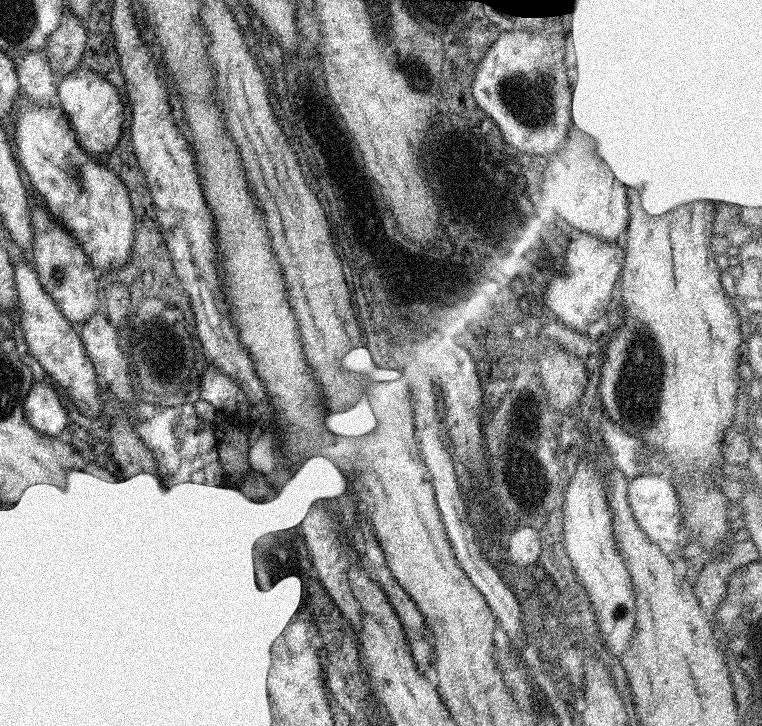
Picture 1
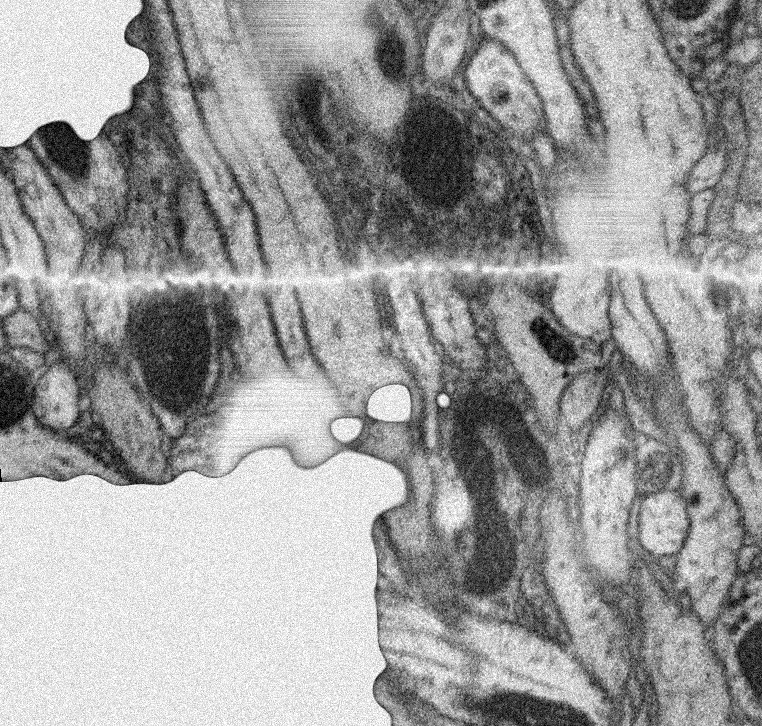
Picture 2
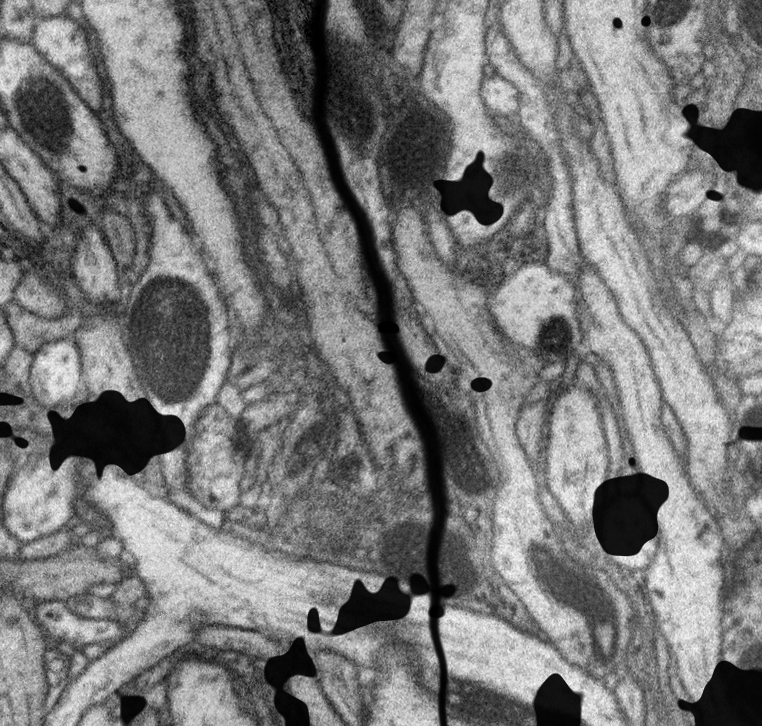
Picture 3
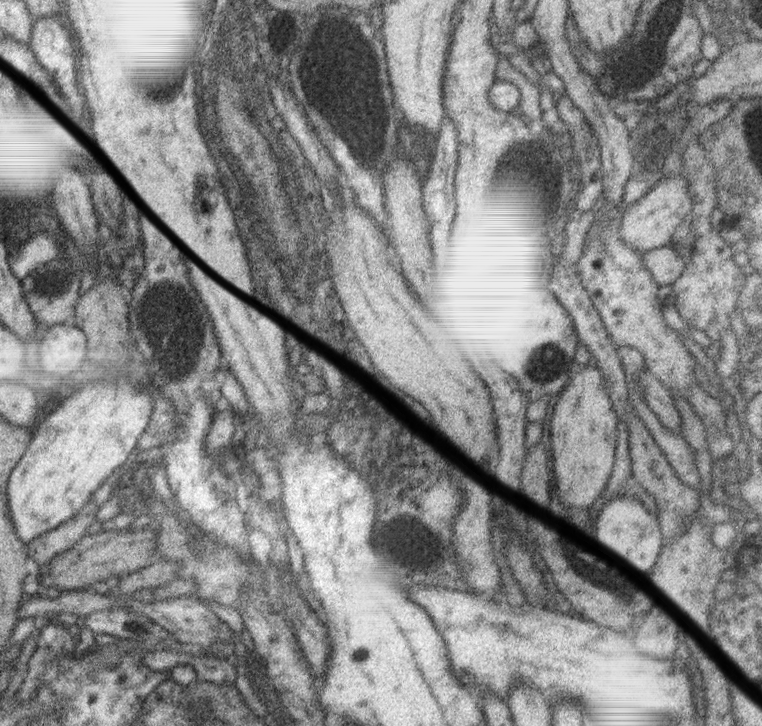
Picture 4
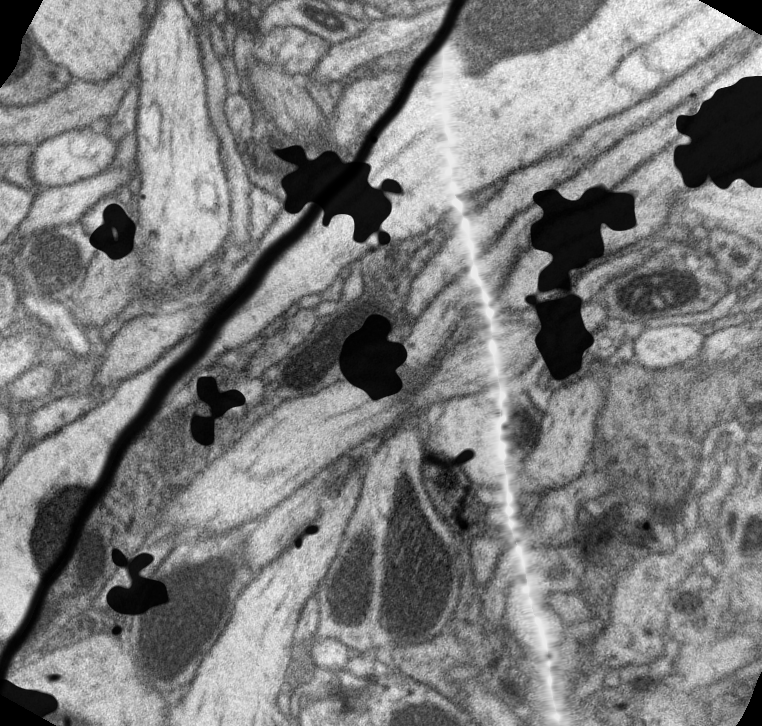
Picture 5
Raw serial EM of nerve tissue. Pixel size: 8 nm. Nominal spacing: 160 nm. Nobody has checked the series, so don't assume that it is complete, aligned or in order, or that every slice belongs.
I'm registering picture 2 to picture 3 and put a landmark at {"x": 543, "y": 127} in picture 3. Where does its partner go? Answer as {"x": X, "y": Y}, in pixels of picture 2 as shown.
{"x": 541, "y": 119}

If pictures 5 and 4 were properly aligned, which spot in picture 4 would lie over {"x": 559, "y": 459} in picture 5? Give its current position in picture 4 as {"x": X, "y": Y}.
{"x": 593, "y": 373}

